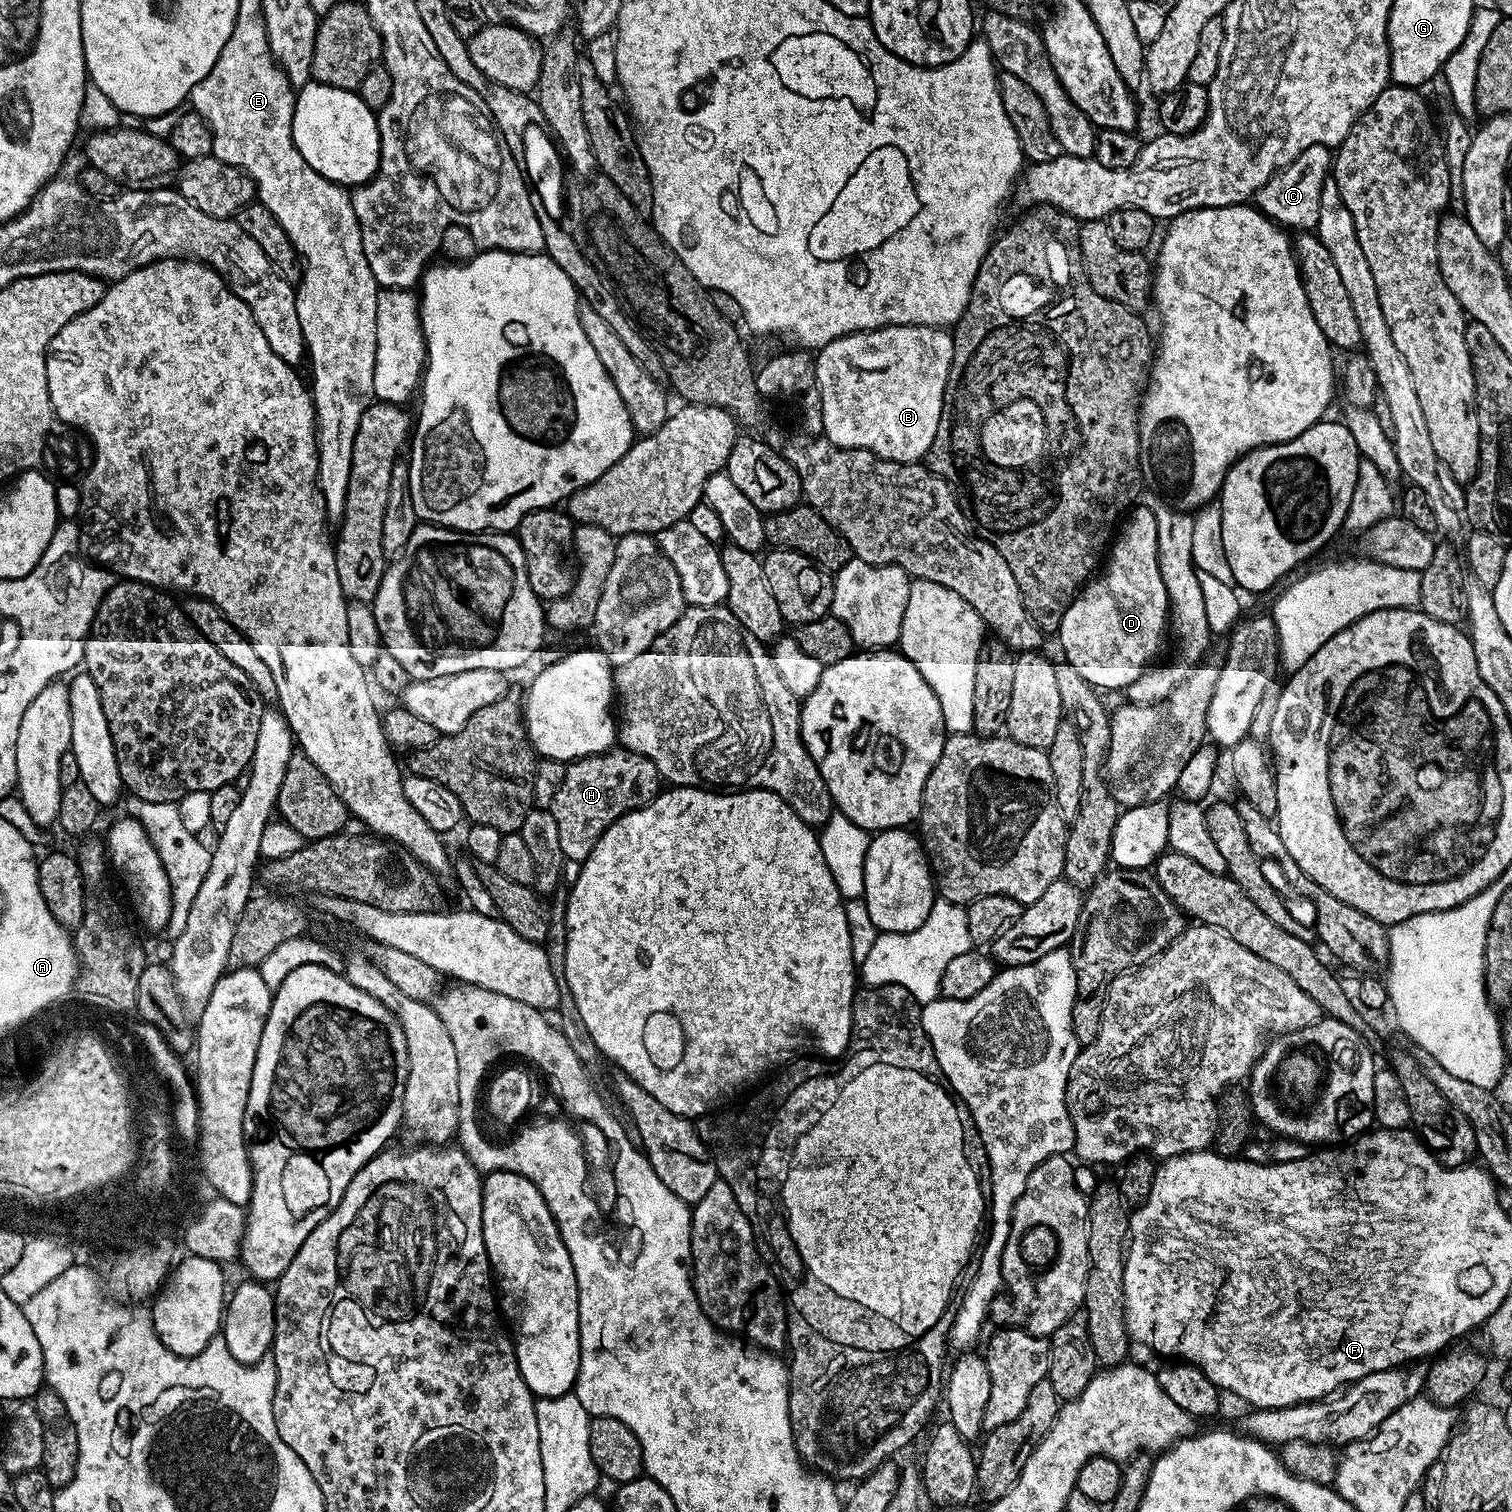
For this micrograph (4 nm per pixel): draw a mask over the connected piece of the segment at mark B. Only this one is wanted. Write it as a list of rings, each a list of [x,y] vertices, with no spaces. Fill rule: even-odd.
[[[887,324],[885,328],[870,328],[863,332],[851,332],[849,336],[840,336],[832,340],[826,347],[815,353],[816,385],[820,391],[822,406],[823,435],[831,444],[839,448],[857,448],[880,456],[884,460],[893,460],[903,464],[915,464],[923,461],[928,455],[930,446],[936,443],[936,435],[940,429],[940,415],[944,413],[944,391],[950,374],[950,366],[954,358],[954,342],[952,332],[942,328],[931,328],[925,324]]]

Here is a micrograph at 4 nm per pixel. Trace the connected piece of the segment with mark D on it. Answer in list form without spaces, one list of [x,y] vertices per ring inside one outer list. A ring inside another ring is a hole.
[[[1136,506],[1123,524],[1107,553],[1104,576],[1089,579],[1077,592],[1058,633],[1063,659],[1097,690],[1131,686],[1155,661],[1164,644],[1164,631],[1170,628],[1168,595],[1162,586],[1162,570],[1158,570],[1154,514],[1147,506]]]

